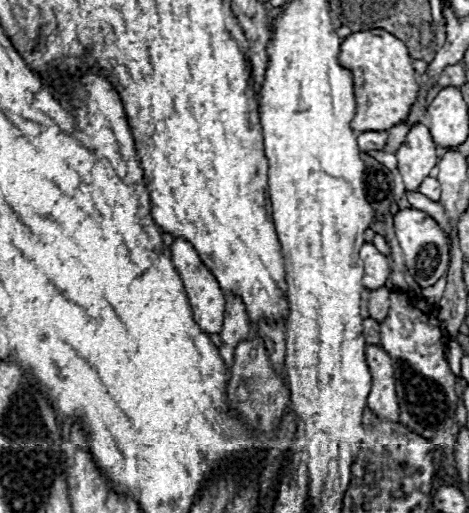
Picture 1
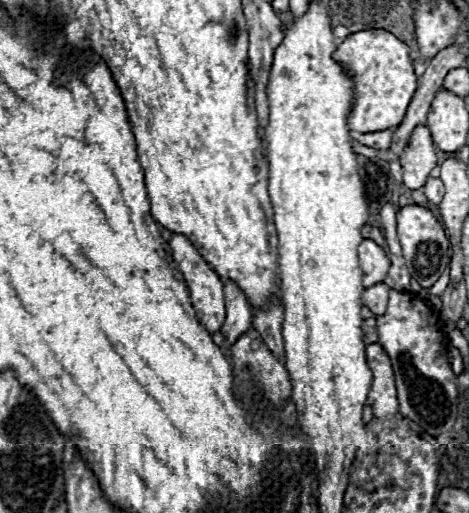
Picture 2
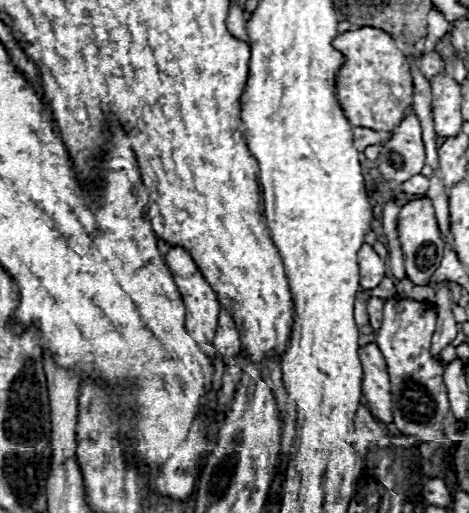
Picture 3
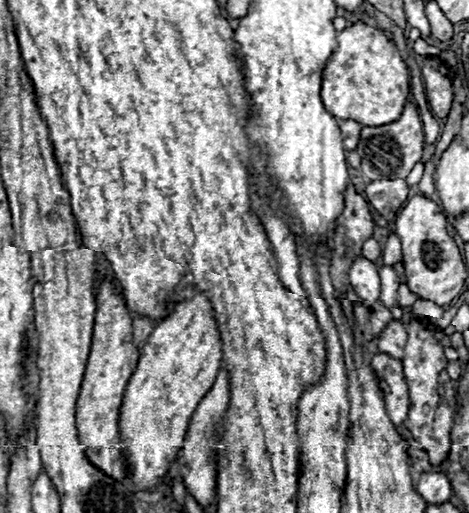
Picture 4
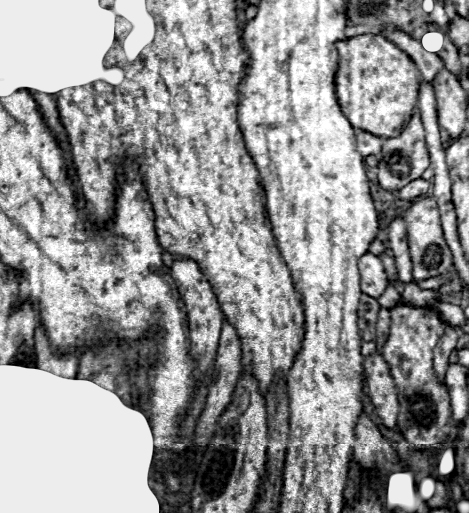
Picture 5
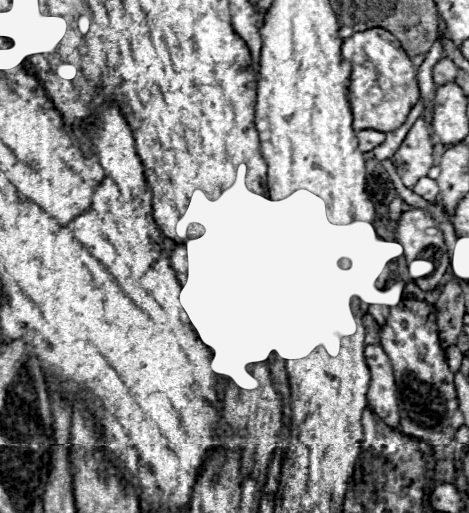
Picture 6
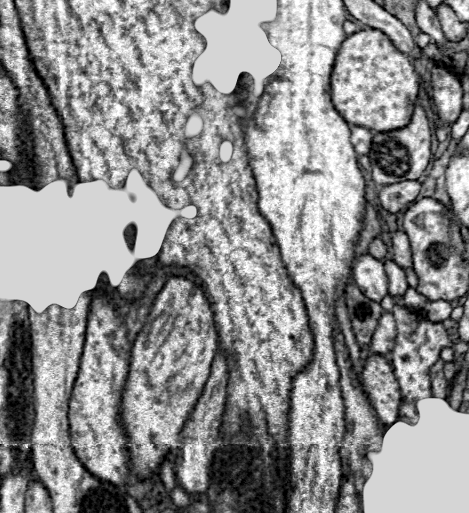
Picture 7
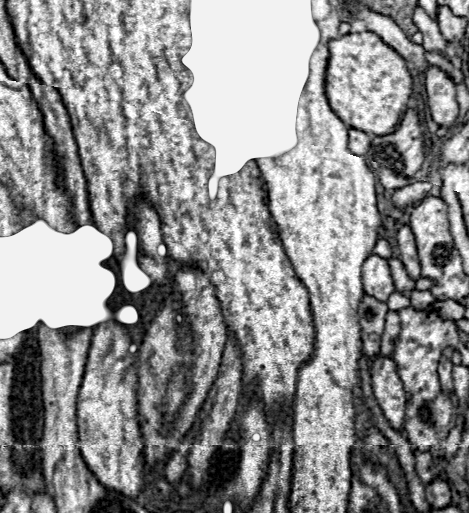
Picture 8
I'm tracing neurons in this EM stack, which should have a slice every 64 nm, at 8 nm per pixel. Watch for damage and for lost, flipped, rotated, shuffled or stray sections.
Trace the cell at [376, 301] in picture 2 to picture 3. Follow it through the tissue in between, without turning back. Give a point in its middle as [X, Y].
[375, 308]

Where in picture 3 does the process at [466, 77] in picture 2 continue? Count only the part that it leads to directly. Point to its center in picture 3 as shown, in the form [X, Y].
[431, 64]

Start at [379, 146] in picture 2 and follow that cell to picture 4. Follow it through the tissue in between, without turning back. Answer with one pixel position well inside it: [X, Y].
[351, 130]

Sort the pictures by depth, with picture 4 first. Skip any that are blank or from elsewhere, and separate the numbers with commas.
4, 7, 8, 5, 3, 6, 1, 2

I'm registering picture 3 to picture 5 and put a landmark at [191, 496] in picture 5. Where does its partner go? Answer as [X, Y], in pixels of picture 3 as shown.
[196, 500]

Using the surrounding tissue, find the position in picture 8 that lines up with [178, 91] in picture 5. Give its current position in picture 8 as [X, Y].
[171, 90]

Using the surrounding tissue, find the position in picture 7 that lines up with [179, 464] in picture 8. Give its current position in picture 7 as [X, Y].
[172, 463]

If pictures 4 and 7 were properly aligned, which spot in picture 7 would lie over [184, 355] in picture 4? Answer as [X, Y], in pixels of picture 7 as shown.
[176, 354]

